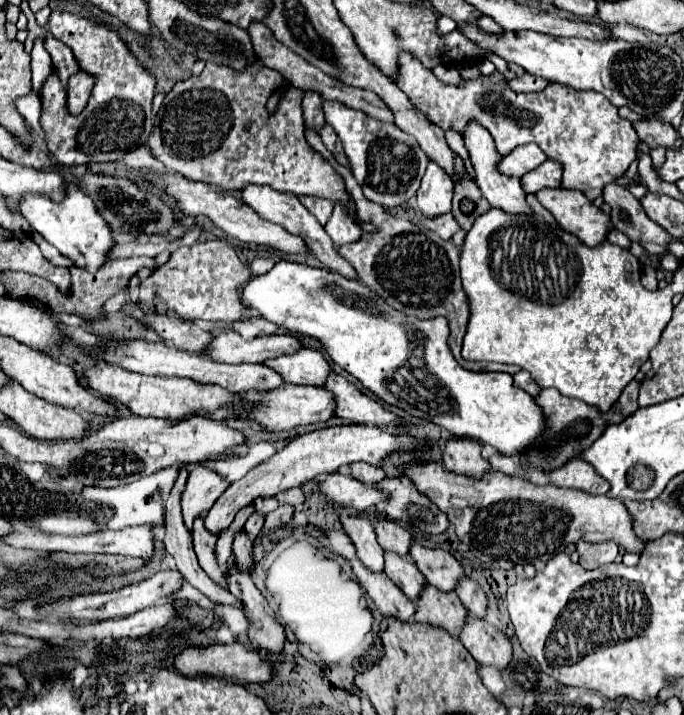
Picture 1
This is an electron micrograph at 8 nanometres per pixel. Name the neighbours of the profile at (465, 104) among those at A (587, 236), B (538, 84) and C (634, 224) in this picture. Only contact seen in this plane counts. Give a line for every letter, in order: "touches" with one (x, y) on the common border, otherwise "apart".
A: touches (579, 190)
B: touches (525, 91)
C: touches (606, 184)

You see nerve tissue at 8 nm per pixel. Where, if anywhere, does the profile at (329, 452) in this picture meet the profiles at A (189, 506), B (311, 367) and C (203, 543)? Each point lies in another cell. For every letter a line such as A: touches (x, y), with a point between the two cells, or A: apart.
A: touches (216, 500)
B: apart
C: touches (207, 529)

